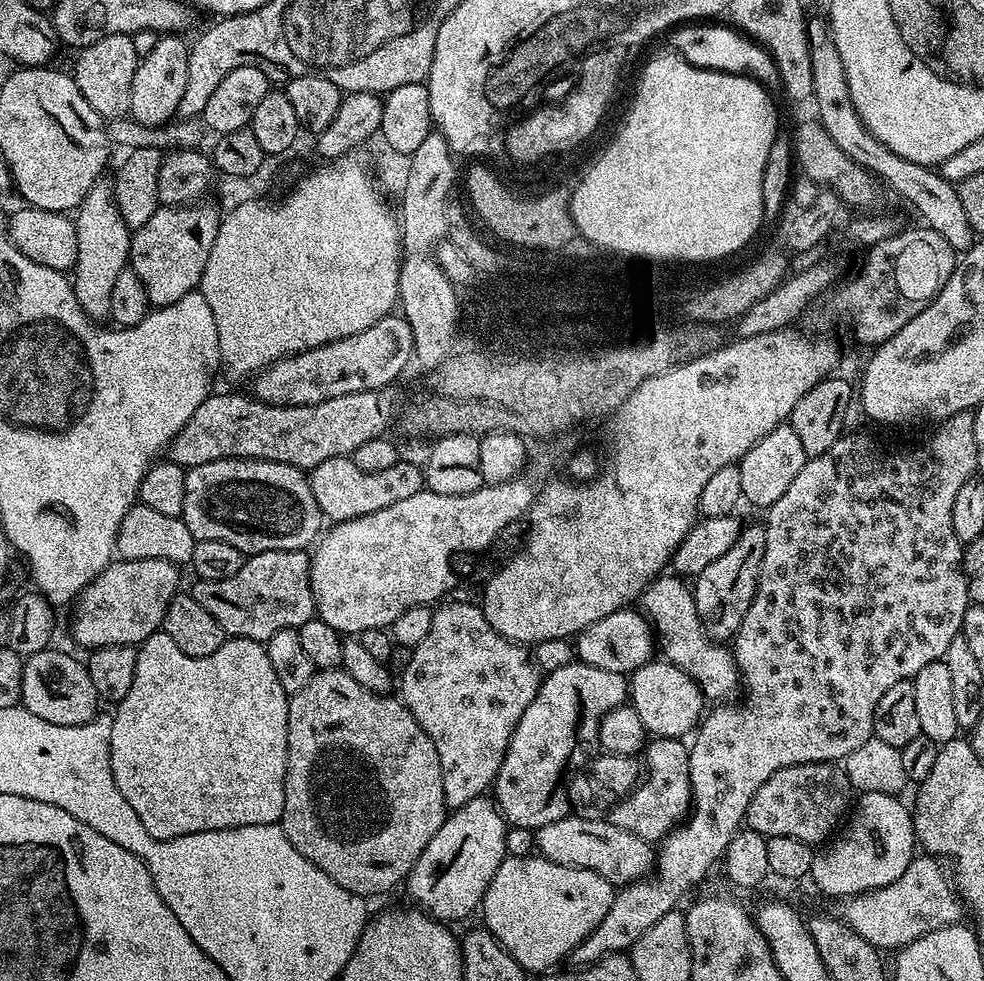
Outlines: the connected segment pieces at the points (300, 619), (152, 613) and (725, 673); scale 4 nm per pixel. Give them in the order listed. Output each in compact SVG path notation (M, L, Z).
M266 550L245 559L242 570L233 574L230 578L221 580L195 581L196 585L190 588L190 595L203 606L209 614L214 614L218 626L229 637L241 636L247 640L267 642L278 630L283 628L295 628L299 630L303 624L310 622L316 616L316 603L310 586L310 570L312 561L309 553L304 550Z
M113 559L75 601L73 638L84 650L115 644L143 644L150 634L161 631L166 610L181 591L180 572L181 569L168 560Z
M661 574L644 589L638 604L648 617L653 633L658 637L663 659L668 663L686 670L690 678L704 691L705 697L712 702L724 702L732 691L738 688L736 657L728 652L723 643L706 634L702 622L698 618L698 606L689 587L679 575Z

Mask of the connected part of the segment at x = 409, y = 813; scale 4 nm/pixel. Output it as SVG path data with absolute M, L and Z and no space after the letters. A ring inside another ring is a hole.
M343 670L317 671L302 690L291 693L286 802L279 825L294 850L330 874L338 886L365 898L401 887L449 811L442 794L438 750L403 699L372 692Z

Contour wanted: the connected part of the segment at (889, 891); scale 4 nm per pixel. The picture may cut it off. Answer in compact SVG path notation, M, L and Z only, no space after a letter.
M927 854L917 855L905 873L894 882L872 892L858 893L843 901L842 919L877 950L899 950L930 930L961 923L962 901L949 873L940 869L941 861Z

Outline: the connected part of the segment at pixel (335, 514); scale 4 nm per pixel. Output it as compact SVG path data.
M347 455L332 457L311 469L310 479L314 490L314 502L318 502L321 513L329 516L329 521L353 520L366 514L374 514L378 510L386 510L386 506L394 506L394 502L402 502L405 498L414 498L414 494L425 491L424 473L421 465L401 462L390 466L390 470L381 470L378 474L366 474Z

